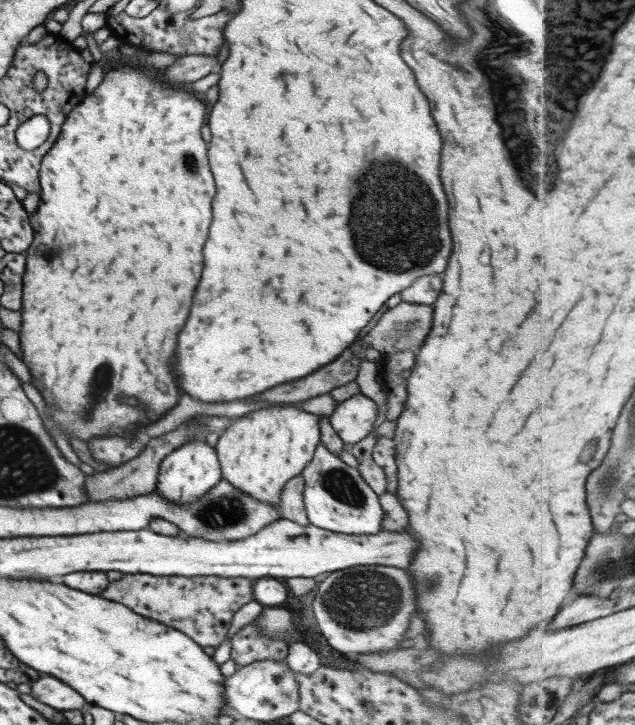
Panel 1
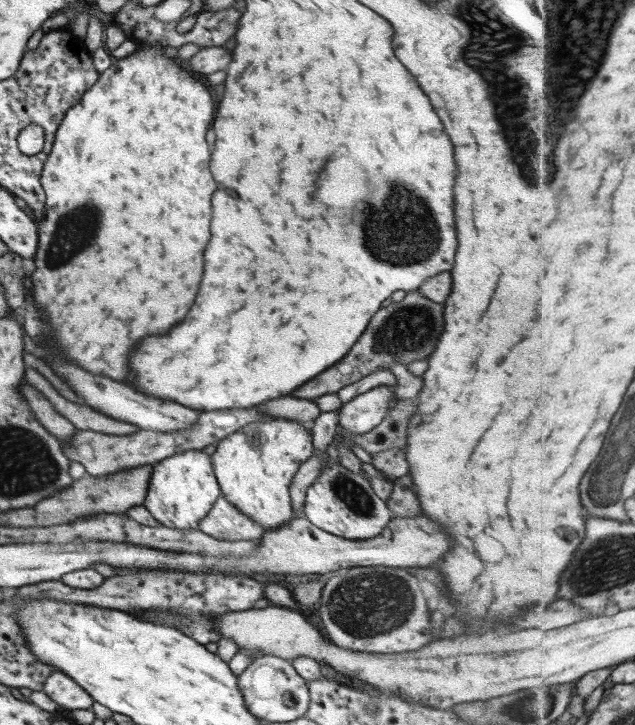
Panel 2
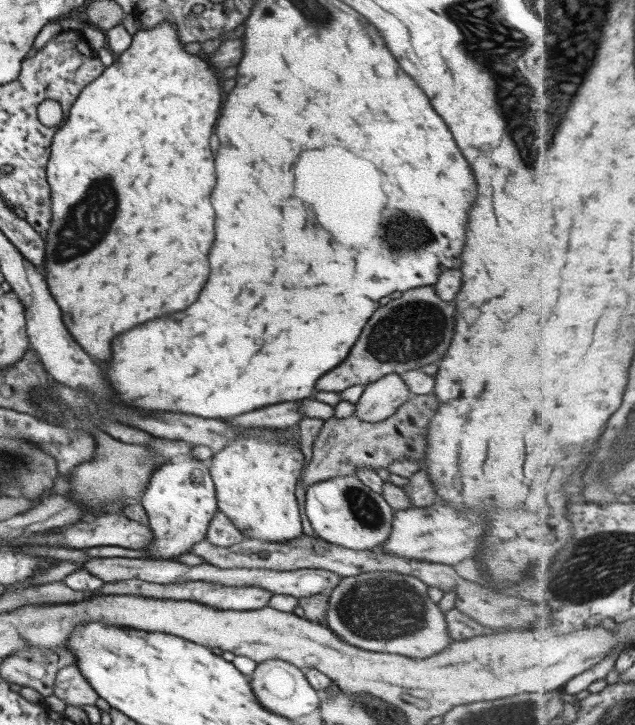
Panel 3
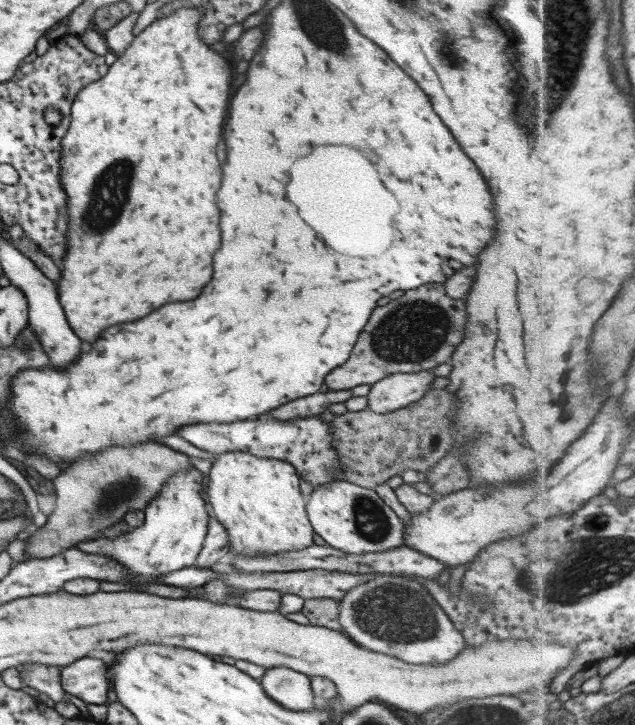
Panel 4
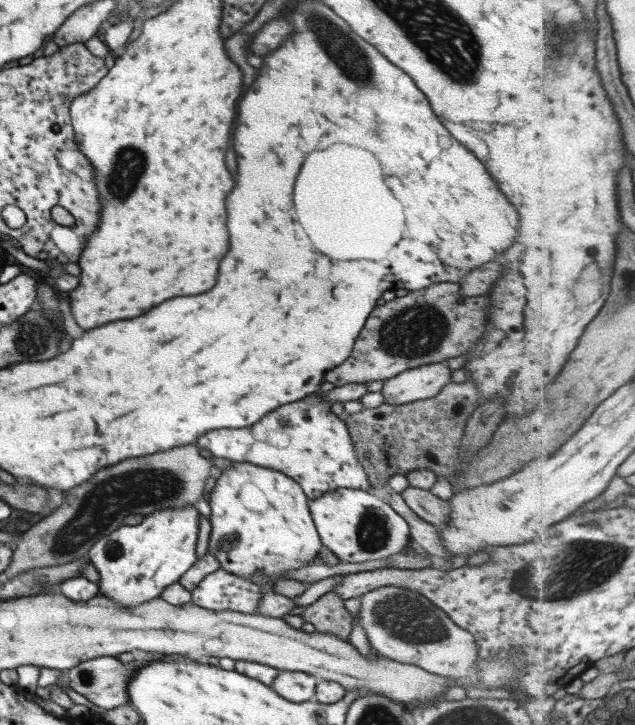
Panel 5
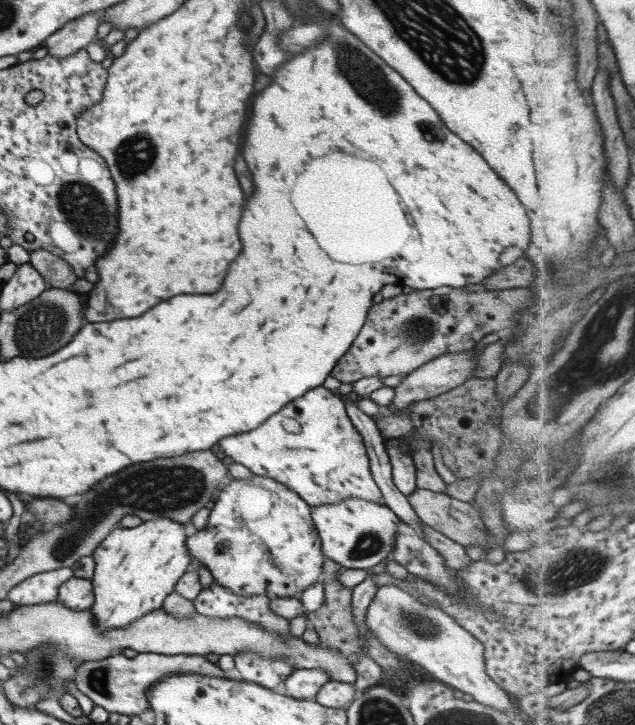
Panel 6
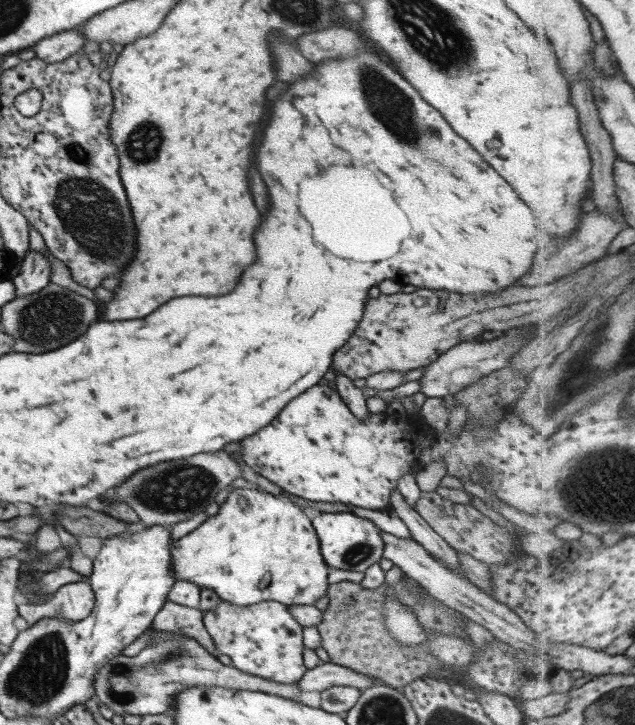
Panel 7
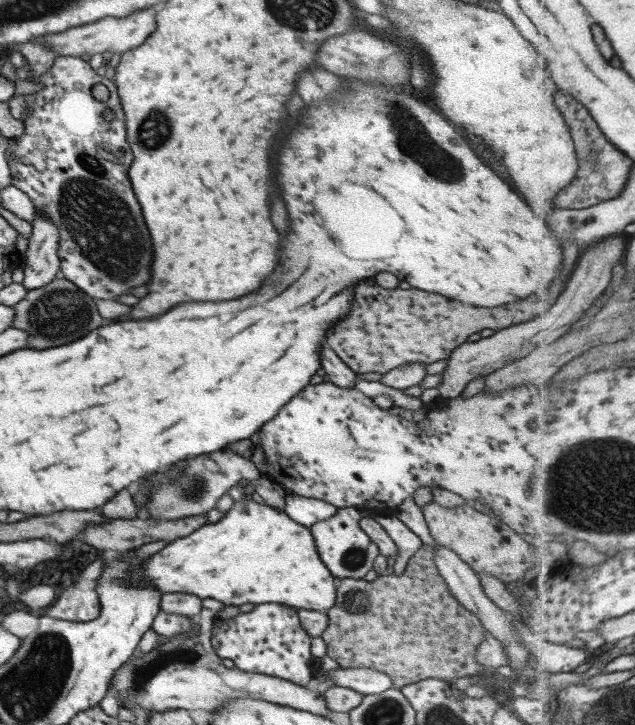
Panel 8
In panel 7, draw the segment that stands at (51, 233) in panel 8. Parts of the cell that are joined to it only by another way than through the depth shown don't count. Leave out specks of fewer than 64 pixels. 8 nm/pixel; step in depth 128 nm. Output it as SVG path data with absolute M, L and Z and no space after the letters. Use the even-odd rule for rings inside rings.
M26 250L19 271L10 279L15 288L15 297L29 296L39 292L49 282L51 264L49 260L35 250Z

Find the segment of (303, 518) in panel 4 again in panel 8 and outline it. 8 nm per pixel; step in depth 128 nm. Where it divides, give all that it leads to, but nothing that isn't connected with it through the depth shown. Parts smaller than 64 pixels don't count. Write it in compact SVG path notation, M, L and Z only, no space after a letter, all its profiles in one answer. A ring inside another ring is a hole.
M245 493L244 498L233 502L232 507L215 523L205 523L189 535L168 542L165 548L144 558L143 562L129 574L129 583L145 581L157 587L161 594L191 593L200 599L214 598L224 605L279 603L294 609L326 612L336 600L333 577L317 555L309 528L295 523L285 511L250 501Z

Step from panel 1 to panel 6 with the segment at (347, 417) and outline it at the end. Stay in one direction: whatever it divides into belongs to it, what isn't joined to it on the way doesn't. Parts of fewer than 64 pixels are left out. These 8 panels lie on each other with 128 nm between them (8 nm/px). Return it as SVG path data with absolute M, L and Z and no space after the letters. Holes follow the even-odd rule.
M470 351L461 353L448 353L419 366L416 370L409 372L405 378L392 388L394 391L390 405L386 408L392 410L404 410L406 405L421 399L430 399L452 390L455 386L462 384L471 378L472 369L476 365L476 360L470 357Z

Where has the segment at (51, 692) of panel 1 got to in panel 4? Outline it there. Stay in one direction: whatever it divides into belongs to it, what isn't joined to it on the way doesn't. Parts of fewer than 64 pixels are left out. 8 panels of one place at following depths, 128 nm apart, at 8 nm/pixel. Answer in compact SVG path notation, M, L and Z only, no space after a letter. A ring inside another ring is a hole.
M101 654L85 655L61 668L60 688L86 704L107 705L109 684L105 678L105 659Z

